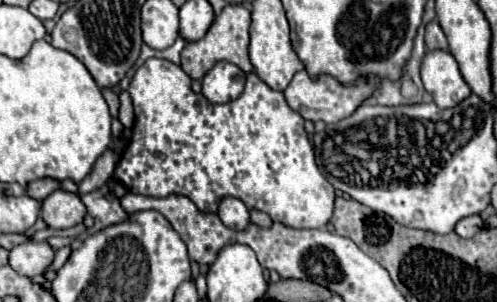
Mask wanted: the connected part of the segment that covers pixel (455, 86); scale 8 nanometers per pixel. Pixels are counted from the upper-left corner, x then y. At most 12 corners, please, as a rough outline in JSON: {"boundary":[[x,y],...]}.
{"boundary":[[426,52],[422,82],[438,108],[472,94],[450,52]]}

